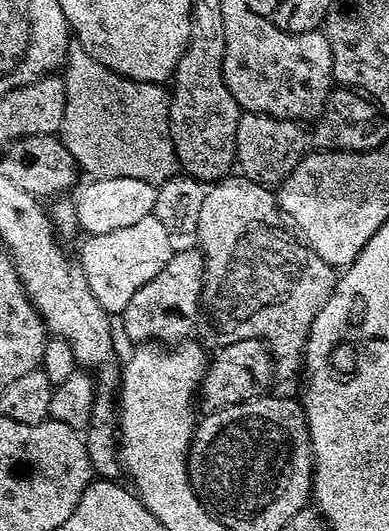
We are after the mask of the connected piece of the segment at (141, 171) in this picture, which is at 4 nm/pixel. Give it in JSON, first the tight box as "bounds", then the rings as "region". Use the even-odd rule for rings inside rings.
{"bounds":[59,40,178,183],"region":[[[73,40],[62,66],[66,111],[62,119],[59,138],[86,174],[97,177],[129,177],[159,183],[170,179],[178,169],[176,152],[168,134],[168,102],[170,93],[155,81],[131,81],[128,77],[110,71],[84,50],[82,43]]]}

